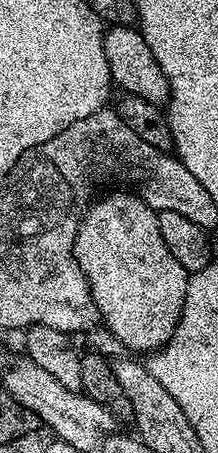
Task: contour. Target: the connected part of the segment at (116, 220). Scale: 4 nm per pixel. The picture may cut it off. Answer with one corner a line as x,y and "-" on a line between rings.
119,189
104,199
96,198
82,212
75,232
73,252
81,273
87,278
93,301
99,310
102,326
110,331
128,352
147,351
154,353
171,340
179,324
185,305
189,273
169,253
165,237
161,237
161,225
157,212
138,194
130,195
127,189

